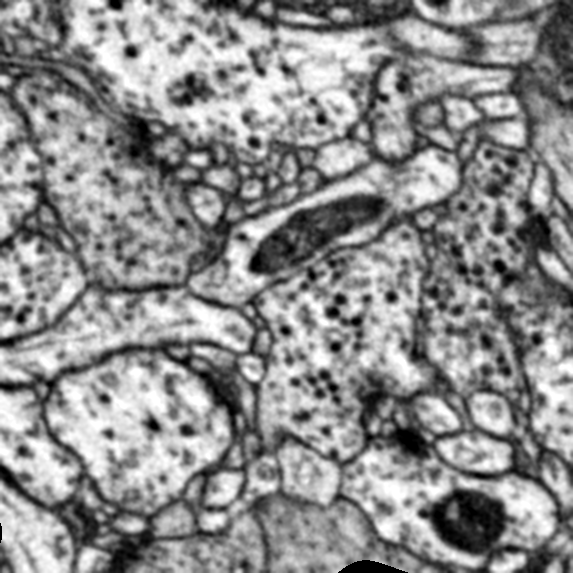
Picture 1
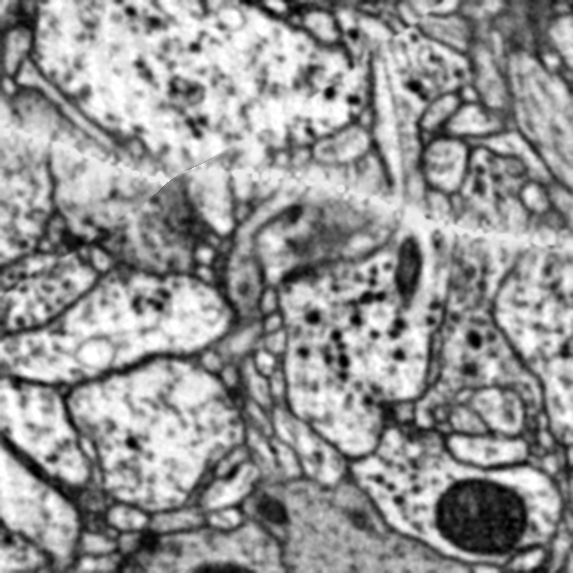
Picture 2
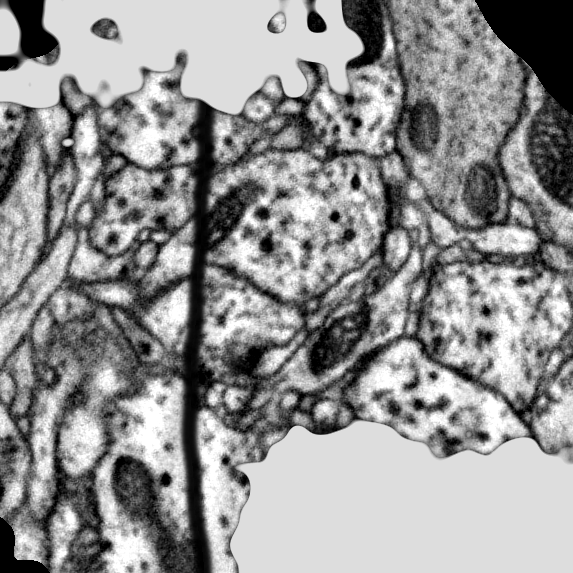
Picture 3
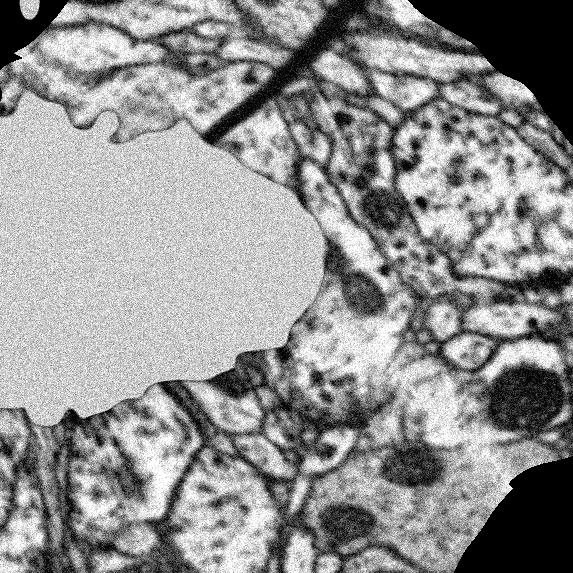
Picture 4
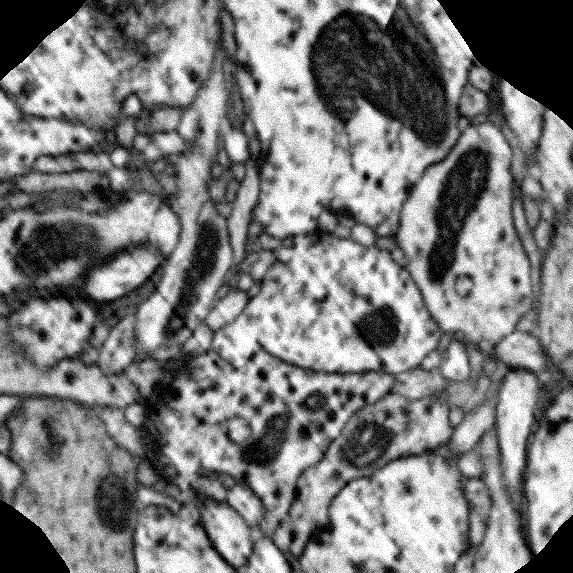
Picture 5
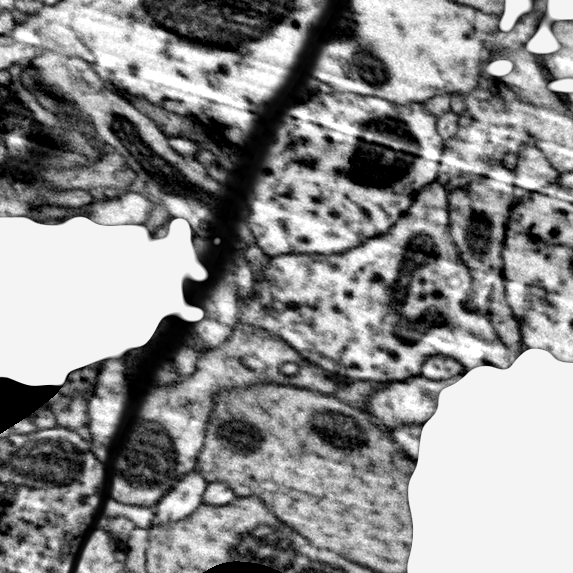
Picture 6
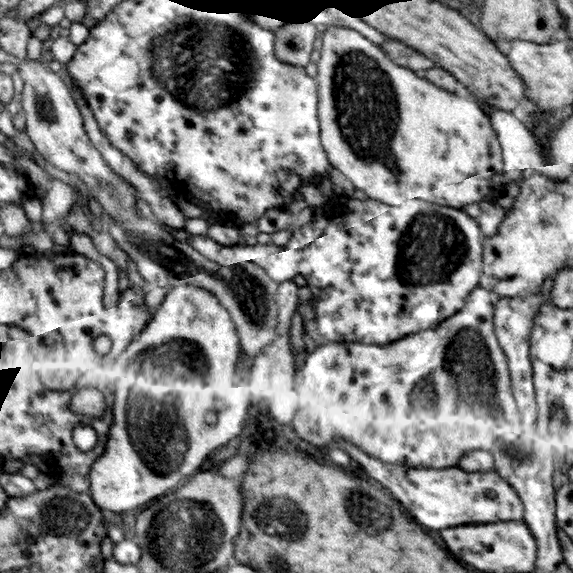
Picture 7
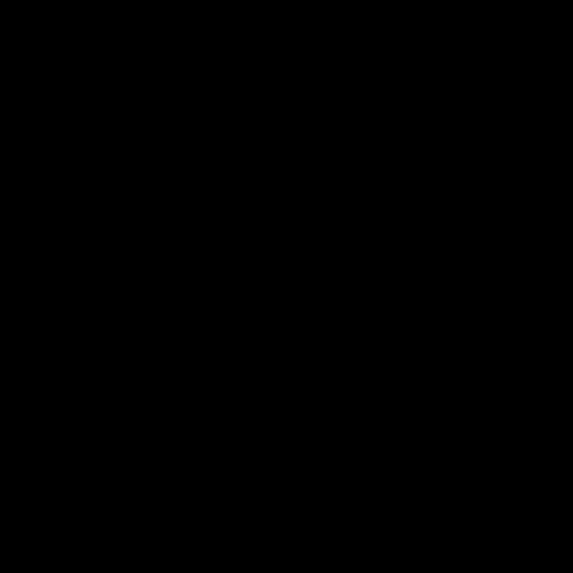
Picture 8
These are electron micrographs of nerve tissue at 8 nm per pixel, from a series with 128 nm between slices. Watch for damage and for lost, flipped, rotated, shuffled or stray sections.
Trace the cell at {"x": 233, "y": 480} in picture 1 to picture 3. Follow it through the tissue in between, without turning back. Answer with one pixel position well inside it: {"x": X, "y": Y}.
{"x": 508, "y": 238}

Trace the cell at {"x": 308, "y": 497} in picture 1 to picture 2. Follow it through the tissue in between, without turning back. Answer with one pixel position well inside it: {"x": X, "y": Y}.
{"x": 320, "y": 462}

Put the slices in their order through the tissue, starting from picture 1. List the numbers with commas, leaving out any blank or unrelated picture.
1, 2, 3, 4, 5, 6, 7

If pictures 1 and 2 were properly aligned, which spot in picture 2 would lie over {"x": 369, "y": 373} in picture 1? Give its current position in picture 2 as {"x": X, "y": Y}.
{"x": 386, "y": 368}

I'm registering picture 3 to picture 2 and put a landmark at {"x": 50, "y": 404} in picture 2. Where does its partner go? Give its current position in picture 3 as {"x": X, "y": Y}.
{"x": 547, "y": 422}

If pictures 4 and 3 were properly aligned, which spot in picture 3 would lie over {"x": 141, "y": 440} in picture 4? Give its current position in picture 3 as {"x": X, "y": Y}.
{"x": 424, "y": 403}

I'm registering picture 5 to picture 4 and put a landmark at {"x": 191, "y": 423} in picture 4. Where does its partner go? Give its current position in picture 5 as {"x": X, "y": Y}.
{"x": 130, "y": 298}

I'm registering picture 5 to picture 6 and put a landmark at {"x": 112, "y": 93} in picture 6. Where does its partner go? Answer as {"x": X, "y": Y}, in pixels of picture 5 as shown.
{"x": 229, "y": 61}

